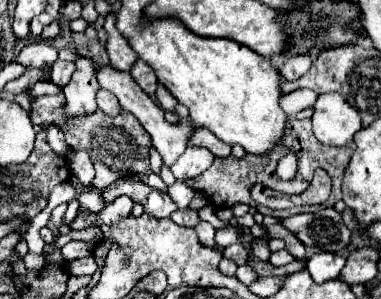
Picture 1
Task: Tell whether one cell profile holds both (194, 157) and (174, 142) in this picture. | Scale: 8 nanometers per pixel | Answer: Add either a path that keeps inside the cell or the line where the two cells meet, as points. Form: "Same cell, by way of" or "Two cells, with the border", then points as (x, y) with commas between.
Two cells, with the border (170, 169), (176, 163), (176, 160), (178, 160), (178, 158), (187, 150), (187, 147)

